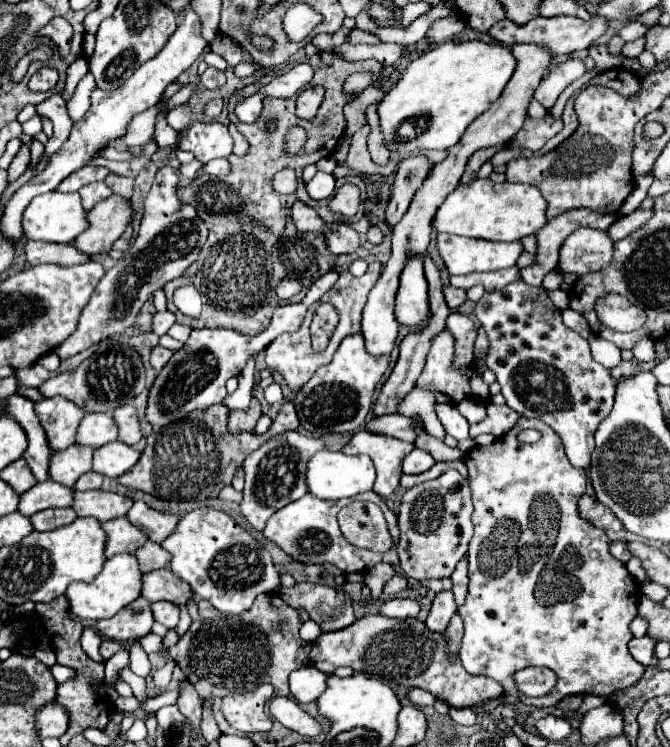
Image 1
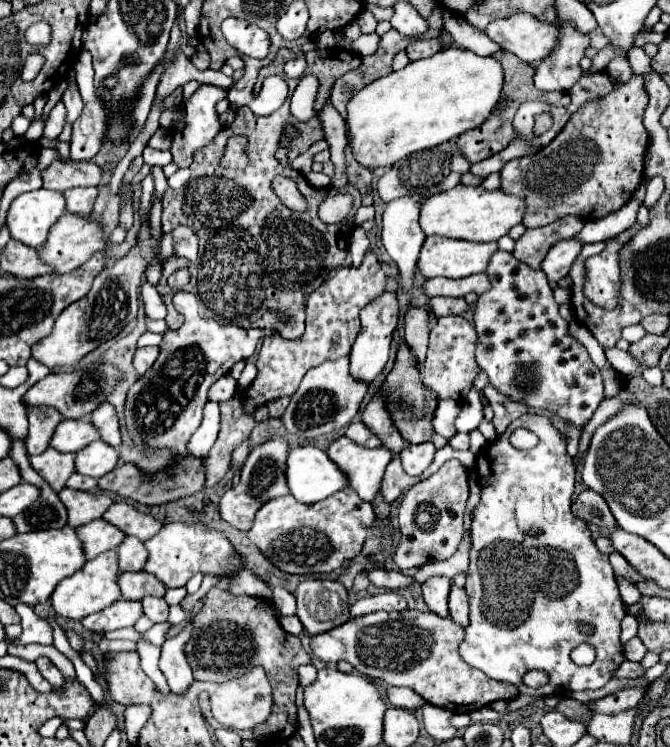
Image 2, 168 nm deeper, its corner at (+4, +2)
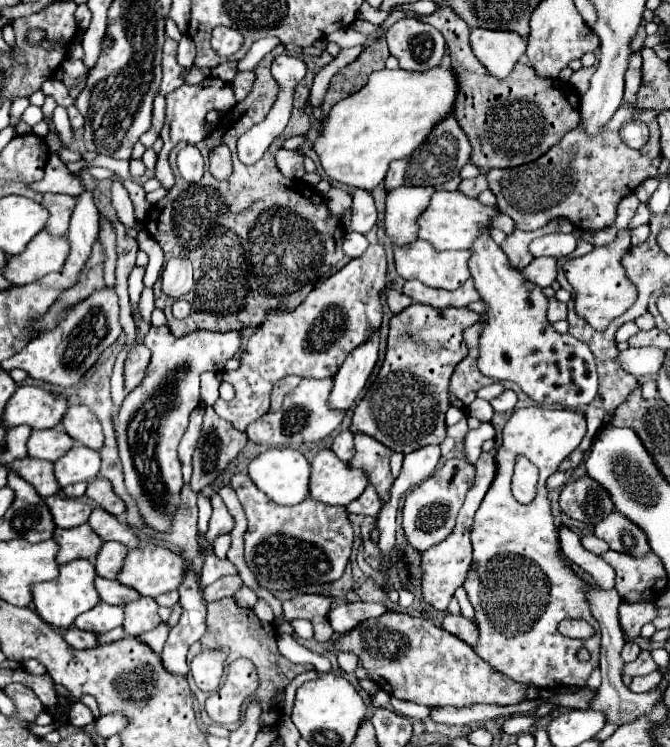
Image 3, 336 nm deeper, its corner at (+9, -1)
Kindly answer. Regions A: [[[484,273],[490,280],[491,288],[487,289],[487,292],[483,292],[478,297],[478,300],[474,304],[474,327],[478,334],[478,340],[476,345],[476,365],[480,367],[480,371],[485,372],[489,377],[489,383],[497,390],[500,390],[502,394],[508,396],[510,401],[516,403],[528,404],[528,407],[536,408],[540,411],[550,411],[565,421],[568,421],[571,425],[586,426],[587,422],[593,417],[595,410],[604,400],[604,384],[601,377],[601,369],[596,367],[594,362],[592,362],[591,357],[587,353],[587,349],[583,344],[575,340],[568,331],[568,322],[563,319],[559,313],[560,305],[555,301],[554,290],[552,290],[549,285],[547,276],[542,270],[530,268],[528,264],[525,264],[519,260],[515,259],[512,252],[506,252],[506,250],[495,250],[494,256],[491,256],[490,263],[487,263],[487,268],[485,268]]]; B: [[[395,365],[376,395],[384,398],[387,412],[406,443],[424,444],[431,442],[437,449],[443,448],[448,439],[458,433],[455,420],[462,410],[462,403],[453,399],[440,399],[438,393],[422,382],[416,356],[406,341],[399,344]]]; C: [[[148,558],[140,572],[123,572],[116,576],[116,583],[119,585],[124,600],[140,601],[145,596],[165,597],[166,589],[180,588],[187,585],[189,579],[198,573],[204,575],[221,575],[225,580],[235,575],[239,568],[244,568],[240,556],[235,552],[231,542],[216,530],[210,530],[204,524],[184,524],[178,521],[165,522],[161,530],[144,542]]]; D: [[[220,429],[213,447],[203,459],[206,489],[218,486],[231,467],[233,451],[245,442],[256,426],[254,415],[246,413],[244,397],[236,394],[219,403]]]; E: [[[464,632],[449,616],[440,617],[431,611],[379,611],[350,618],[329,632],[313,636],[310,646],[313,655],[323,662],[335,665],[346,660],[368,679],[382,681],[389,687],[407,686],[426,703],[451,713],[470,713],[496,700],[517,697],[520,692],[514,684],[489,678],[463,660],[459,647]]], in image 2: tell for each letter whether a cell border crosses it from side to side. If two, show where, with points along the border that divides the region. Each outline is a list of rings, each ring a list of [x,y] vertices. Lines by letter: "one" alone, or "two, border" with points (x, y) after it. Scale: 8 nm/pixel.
A: one
B: two, border (439, 398), (431, 422), (437, 432), (448, 438)
C: two, border (141, 571), (147, 571), (154, 575), (166, 588)
D: one
E: one

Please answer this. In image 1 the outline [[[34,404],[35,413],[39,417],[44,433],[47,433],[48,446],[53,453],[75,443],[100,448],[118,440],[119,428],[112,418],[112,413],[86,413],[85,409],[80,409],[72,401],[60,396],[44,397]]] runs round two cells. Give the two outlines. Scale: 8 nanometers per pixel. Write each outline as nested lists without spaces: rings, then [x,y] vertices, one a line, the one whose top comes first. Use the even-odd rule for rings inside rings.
[[[60,396],[44,397],[34,404],[35,413],[44,433],[47,433],[48,446],[53,453],[73,446],[79,423],[86,416],[85,409]]]
[[[86,413],[76,431],[76,443],[100,448],[118,440],[119,428],[112,413]]]

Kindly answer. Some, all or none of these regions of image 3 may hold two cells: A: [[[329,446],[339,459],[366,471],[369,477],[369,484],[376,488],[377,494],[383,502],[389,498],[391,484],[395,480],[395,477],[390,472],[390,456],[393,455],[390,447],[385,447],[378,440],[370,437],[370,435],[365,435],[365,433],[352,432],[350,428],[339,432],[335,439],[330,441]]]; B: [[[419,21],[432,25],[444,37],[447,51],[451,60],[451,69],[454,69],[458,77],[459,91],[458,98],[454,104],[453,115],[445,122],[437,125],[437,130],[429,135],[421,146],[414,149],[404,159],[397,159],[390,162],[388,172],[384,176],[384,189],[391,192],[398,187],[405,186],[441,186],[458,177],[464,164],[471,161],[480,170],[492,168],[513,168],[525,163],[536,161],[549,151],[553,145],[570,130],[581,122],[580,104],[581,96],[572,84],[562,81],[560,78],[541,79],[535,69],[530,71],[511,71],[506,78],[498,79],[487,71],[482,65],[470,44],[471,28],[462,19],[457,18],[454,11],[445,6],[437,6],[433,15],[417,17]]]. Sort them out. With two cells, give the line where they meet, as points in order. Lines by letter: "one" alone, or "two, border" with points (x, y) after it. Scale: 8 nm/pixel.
A: two, border (353, 432), (355, 453), (349, 462)
B: two, border (453, 113), (457, 124), (469, 141), (471, 147), (470, 160)

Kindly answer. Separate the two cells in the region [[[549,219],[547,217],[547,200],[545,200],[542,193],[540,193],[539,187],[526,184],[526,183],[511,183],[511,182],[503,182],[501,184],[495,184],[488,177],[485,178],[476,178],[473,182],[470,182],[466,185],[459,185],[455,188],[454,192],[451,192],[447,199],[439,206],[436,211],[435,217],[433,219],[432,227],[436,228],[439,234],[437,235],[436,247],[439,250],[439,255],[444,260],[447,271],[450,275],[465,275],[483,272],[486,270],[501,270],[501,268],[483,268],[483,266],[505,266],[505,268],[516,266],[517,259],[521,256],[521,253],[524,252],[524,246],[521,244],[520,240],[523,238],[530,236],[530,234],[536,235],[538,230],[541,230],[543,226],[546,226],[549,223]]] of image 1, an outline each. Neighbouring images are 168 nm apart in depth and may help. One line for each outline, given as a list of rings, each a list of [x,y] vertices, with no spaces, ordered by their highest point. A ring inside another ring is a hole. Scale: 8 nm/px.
[[[488,177],[476,178],[466,185],[459,185],[451,192],[447,199],[439,206],[433,219],[432,227],[439,233],[468,236],[493,242],[516,242],[523,238],[536,235],[538,230],[549,223],[547,217],[547,200],[545,200],[539,187],[526,183],[503,182],[495,184]]]
[[[439,233],[436,244],[438,254],[444,260],[450,275],[501,270],[483,266],[516,266],[517,259],[524,252],[520,241],[493,242],[447,233]]]

